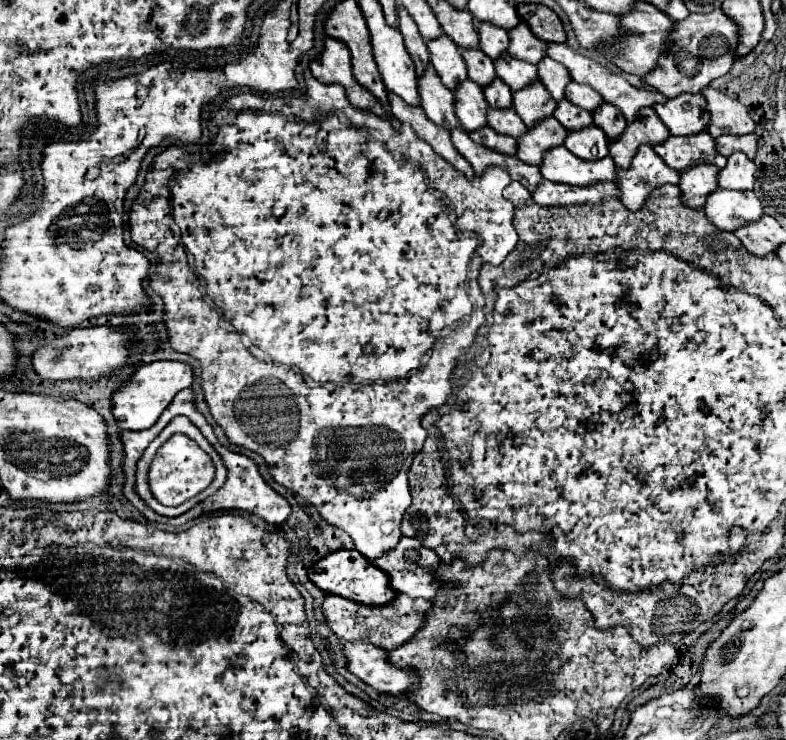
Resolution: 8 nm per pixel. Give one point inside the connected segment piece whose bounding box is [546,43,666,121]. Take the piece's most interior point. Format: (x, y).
(614, 89)

